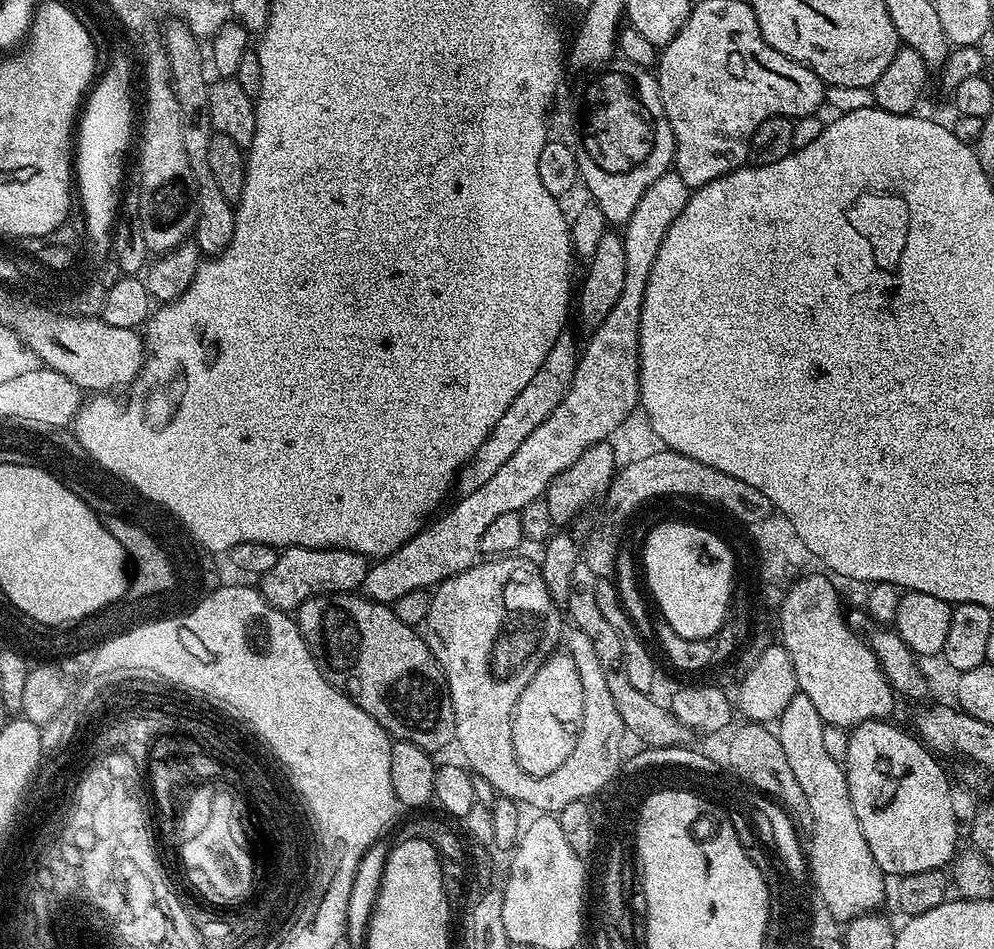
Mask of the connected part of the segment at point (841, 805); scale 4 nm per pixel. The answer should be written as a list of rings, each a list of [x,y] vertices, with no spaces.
[[[797,691],[796,696],[790,698],[790,706],[786,706],[786,710],[782,710],[774,731],[782,742],[782,750],[786,750],[786,758],[790,762],[790,770],[794,770],[794,778],[798,778],[798,786],[802,786],[802,794],[806,794],[806,802],[810,805],[810,814],[813,816],[811,827],[812,834],[814,834],[812,838],[812,854],[810,850],[811,881],[820,885],[821,893],[826,897],[825,905],[832,907],[835,917],[842,922],[849,922],[859,916],[875,913],[879,909],[876,907],[884,900],[884,880],[886,881],[886,876],[885,873],[880,871],[878,862],[874,862],[874,854],[870,854],[870,846],[866,846],[866,837],[862,834],[862,826],[858,826],[858,814],[854,814],[854,802],[850,802],[850,786],[846,782],[844,766],[834,762],[834,758],[830,758],[830,754],[822,743],[822,730],[824,726],[824,719],[818,714],[818,710],[814,710],[814,702],[810,702],[810,698],[806,698],[804,692]]]

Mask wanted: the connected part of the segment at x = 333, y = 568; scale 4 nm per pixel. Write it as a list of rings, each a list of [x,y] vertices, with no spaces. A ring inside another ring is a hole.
[[[285,548],[273,568],[265,576],[259,577],[258,587],[275,608],[291,613],[311,596],[356,592],[363,585],[369,567],[365,557],[345,548]]]

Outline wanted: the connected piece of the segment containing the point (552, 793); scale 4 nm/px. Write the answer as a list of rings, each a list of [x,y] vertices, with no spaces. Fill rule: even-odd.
[[[594,662],[585,663],[580,676],[584,687],[584,717],[580,737],[570,758],[566,758],[566,762],[562,762],[554,774],[540,776],[540,784],[532,788],[531,807],[540,814],[559,814],[563,808],[570,806],[570,802],[575,801],[576,796],[599,788],[612,775],[613,768],[616,768],[616,757],[622,754],[626,729],[622,714],[618,714],[618,706],[614,706],[614,698],[610,698],[602,666]]]

